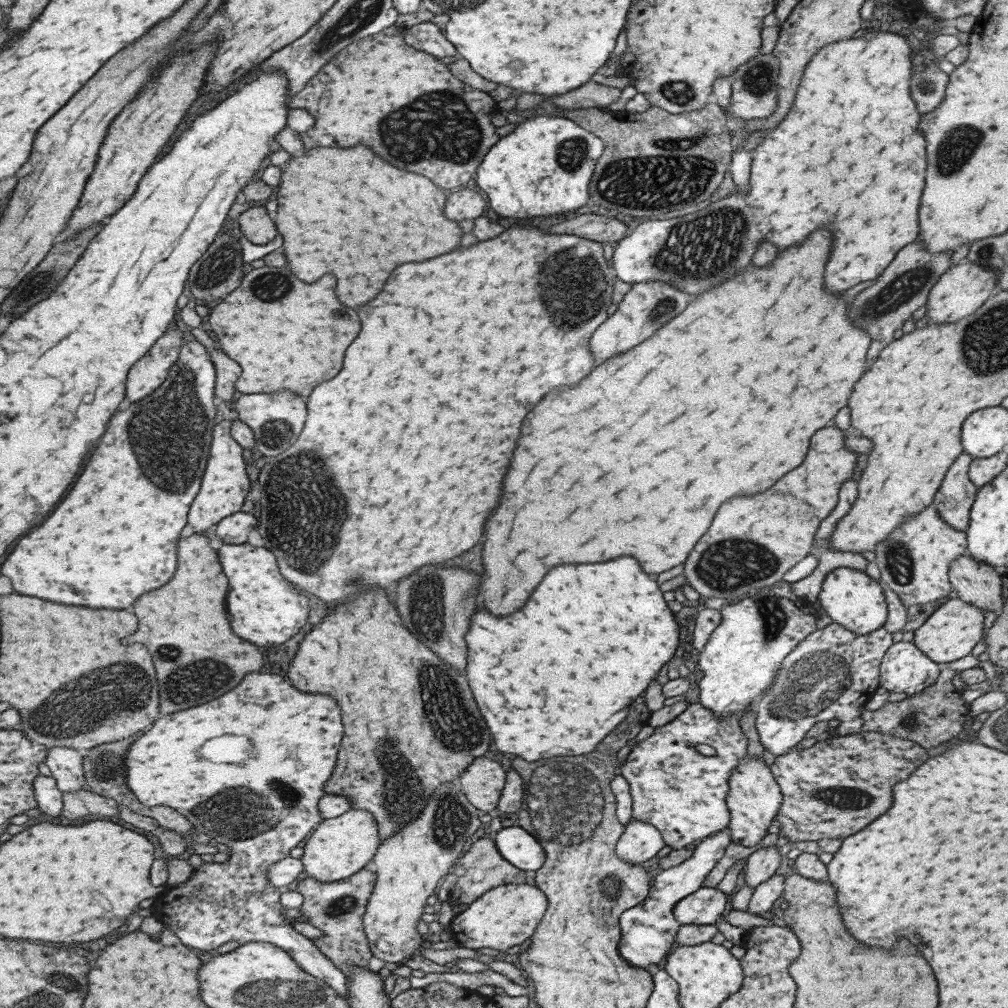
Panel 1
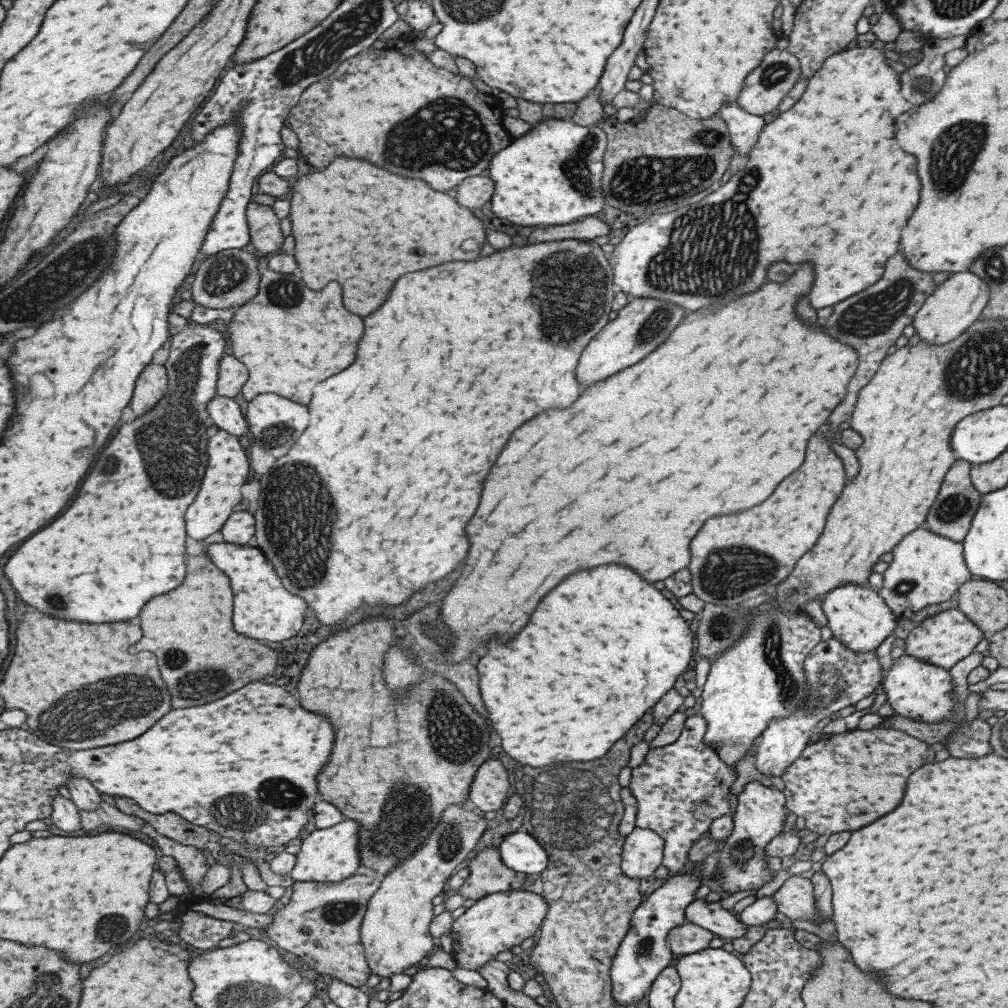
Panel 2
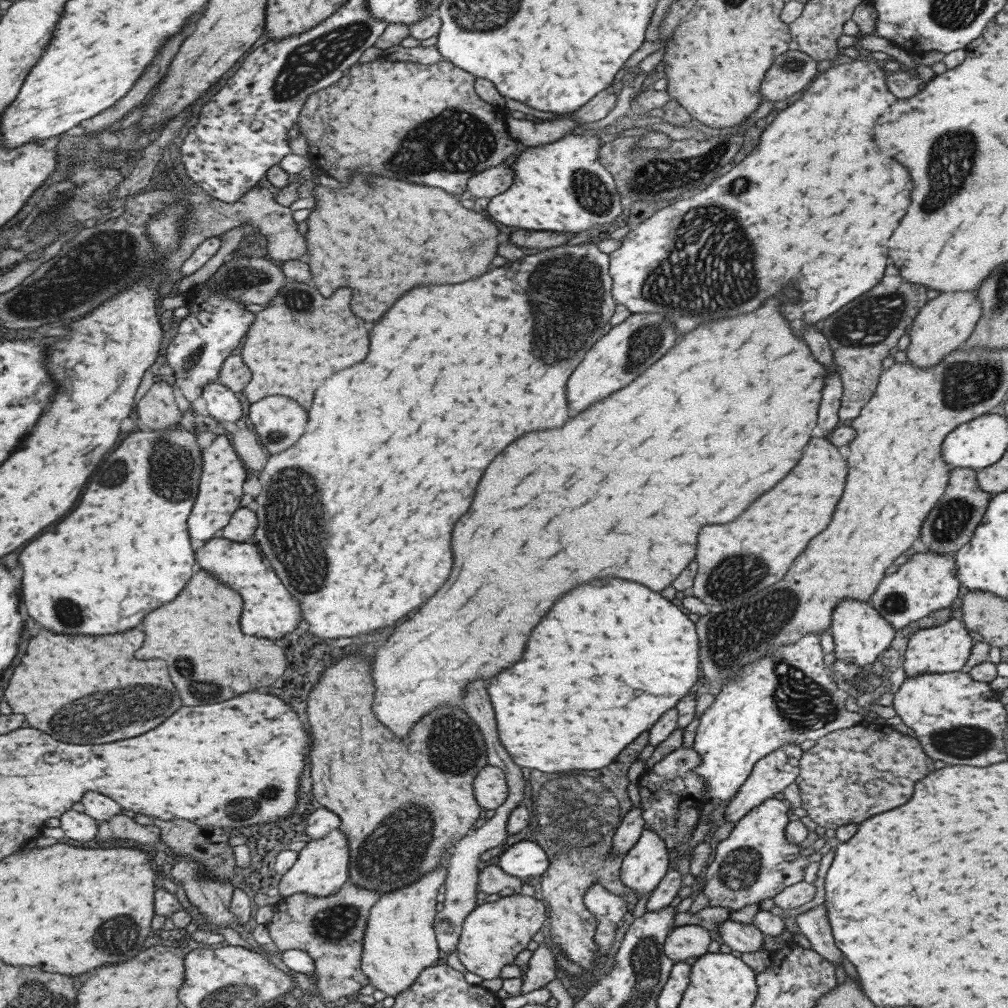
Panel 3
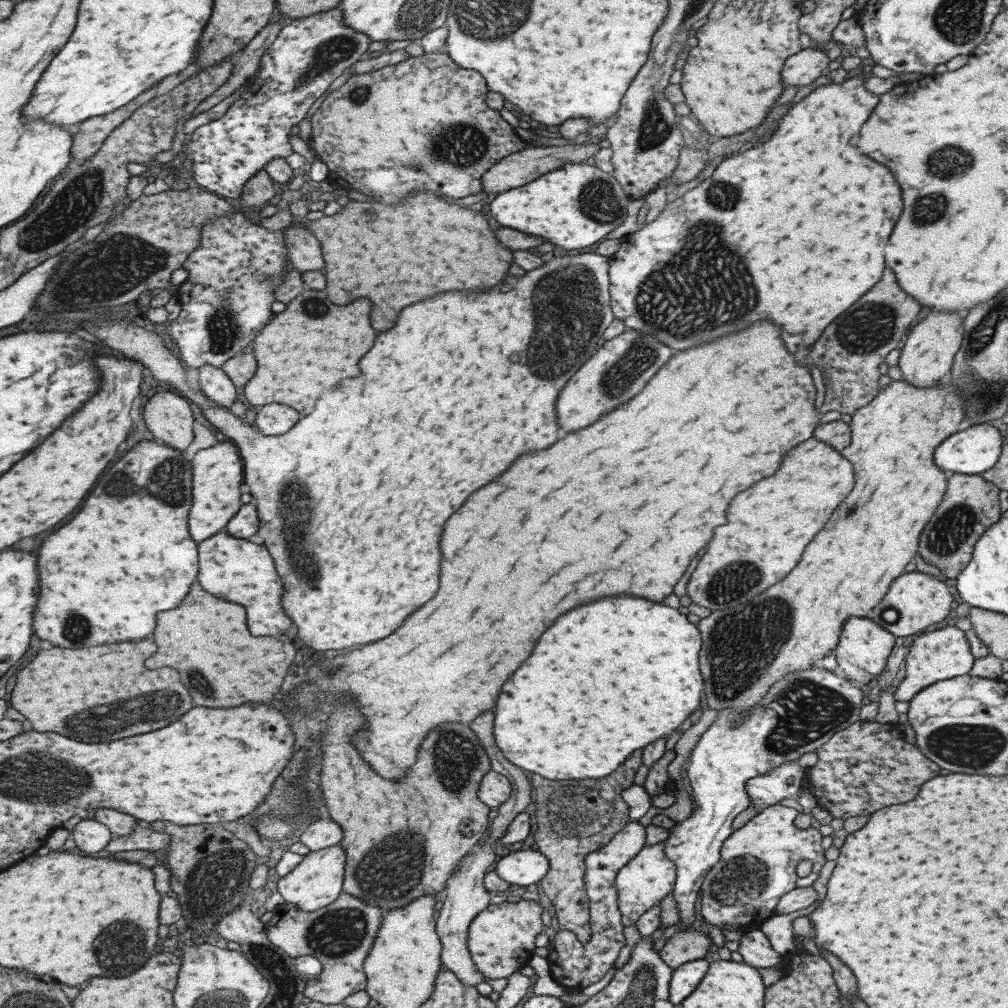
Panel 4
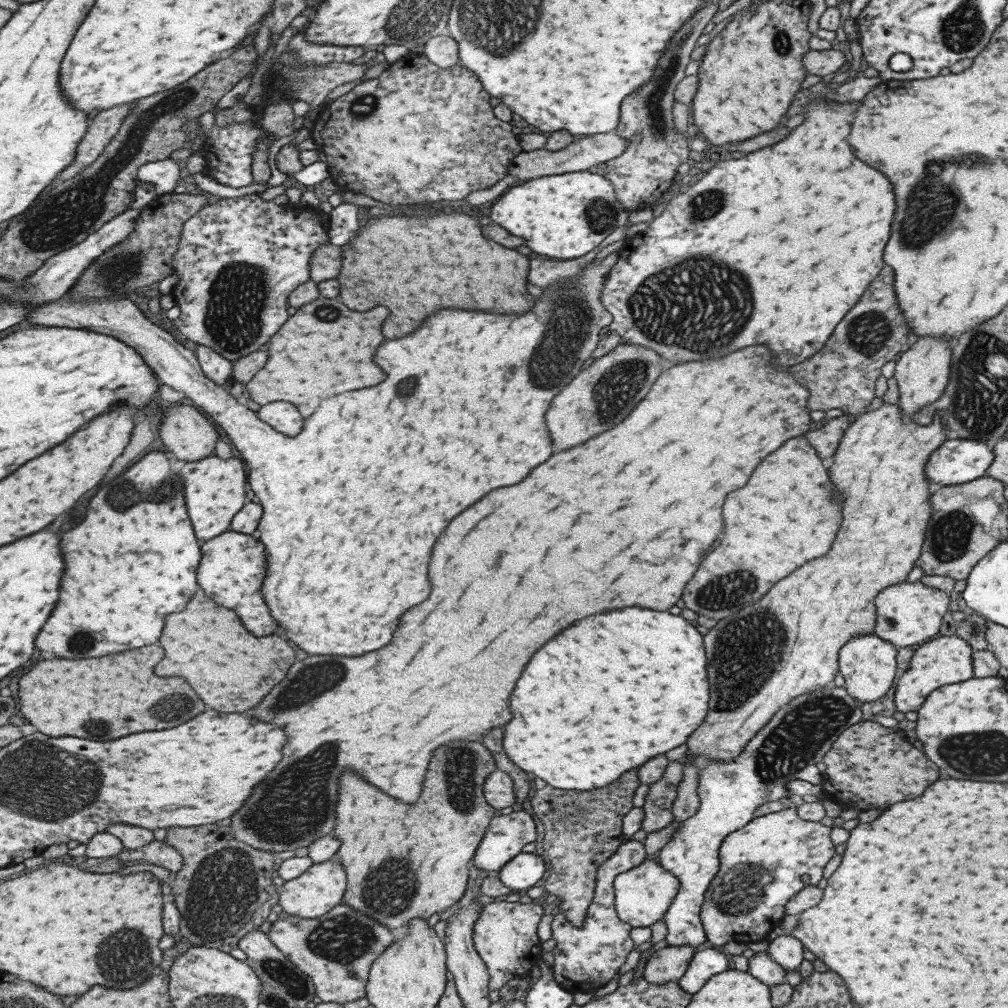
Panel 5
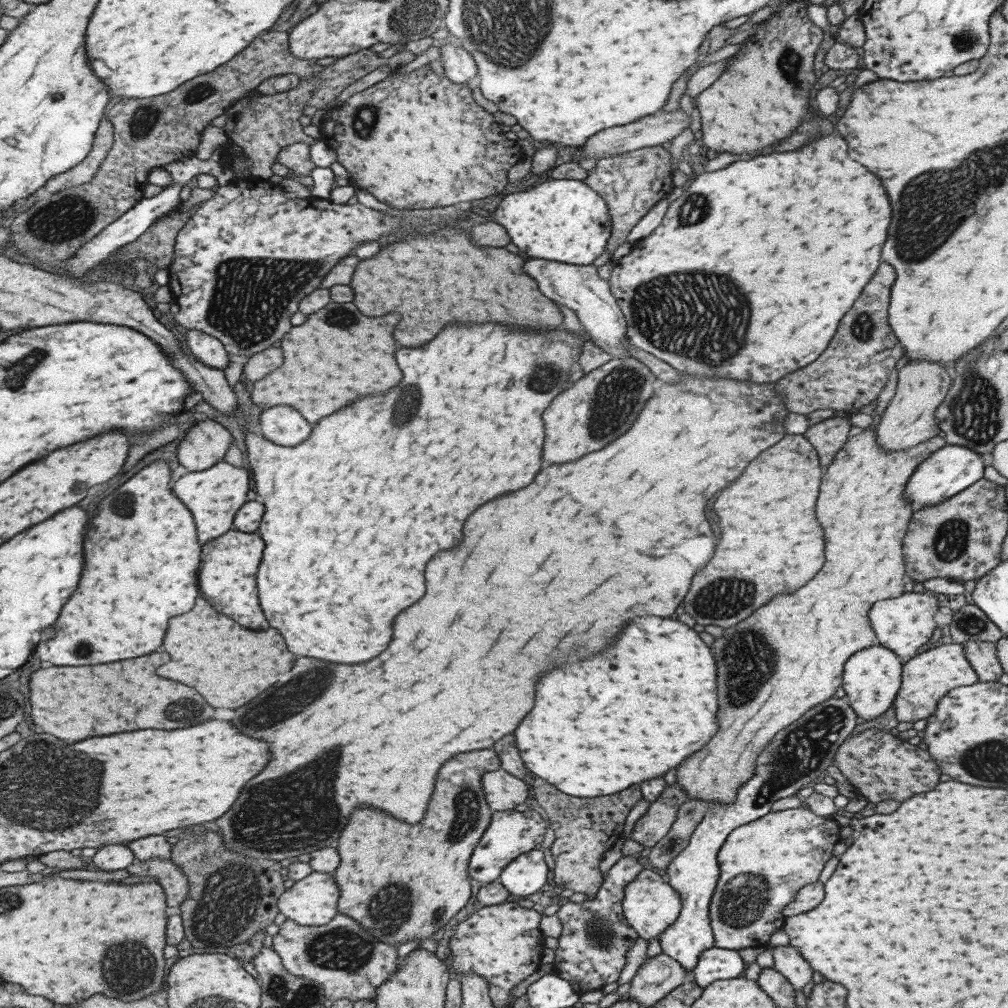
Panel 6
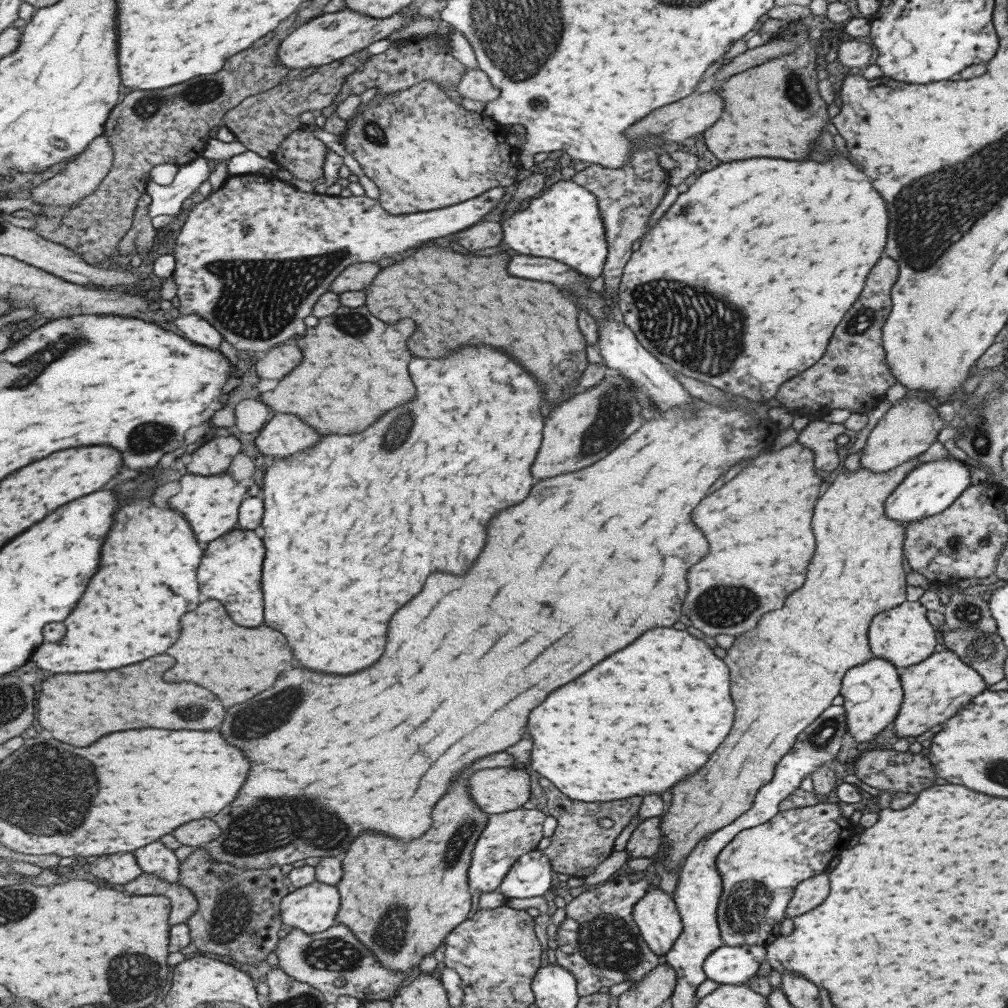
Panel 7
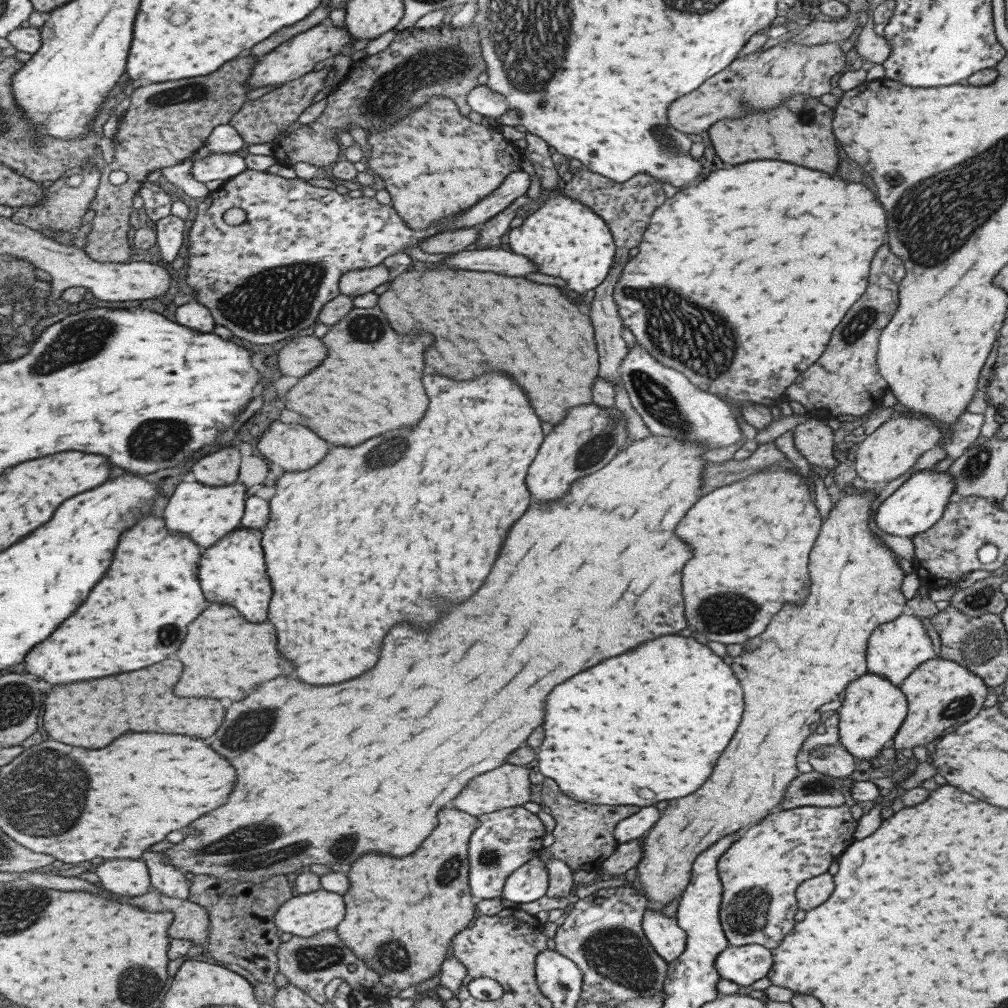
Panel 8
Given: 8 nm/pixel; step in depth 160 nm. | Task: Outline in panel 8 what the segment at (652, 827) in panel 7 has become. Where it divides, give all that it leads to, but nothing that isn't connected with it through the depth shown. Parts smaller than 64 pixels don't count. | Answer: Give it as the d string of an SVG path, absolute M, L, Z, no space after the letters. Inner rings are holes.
M642 837L617 844L614 851L602 862L605 878L622 877L626 870L633 868L641 860Z

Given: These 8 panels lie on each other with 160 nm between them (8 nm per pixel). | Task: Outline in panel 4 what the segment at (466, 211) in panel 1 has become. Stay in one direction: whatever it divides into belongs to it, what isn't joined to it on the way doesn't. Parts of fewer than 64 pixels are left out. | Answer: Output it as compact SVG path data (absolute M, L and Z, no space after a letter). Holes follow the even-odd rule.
M597 141L584 142L579 145L546 146L546 147L526 147L523 150L504 156L498 163L488 168L482 174L482 192L493 192L499 194L510 188L517 188L519 185L534 181L538 176L551 172L562 167L565 163L584 162L588 156L593 156L601 147Z

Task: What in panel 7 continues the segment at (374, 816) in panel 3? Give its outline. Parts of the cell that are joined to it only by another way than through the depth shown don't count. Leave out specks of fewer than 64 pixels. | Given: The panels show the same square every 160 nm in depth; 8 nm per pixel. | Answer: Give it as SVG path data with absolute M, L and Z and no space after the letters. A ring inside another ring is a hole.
M497 752L497 754L485 756L483 760L475 760L475 764L469 764L451 782L451 788L445 792L445 796L435 802L433 812L431 812L431 828L423 836L407 844L399 840L391 840L389 836L377 836L375 832L363 832L349 844L345 856L340 861L342 864L341 878L335 885L340 898L336 922L349 927L353 936L372 952L376 962L381 963L383 968L391 972L409 974L412 968L417 968L425 954L432 953L441 944L447 933L467 918L470 905L469 890L471 889L465 880L465 874L469 868L475 841L487 822L487 815L481 812L472 798L467 796L465 778L469 778L471 772L477 772L479 768L509 766L514 766L514 761L505 752Z

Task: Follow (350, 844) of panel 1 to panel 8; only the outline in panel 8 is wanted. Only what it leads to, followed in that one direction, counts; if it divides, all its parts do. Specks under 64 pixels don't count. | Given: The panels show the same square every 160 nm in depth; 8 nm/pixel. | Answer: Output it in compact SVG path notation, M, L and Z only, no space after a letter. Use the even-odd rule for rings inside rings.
M314 890L292 896L274 912L274 925L281 932L309 938L335 928L345 909L342 896L328 890Z

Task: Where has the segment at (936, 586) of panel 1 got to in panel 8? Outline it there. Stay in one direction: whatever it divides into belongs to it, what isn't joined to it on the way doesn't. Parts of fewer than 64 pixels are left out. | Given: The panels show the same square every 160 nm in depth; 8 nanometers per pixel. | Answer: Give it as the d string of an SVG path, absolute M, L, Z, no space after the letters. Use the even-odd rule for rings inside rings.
M903 611L895 620L879 624L866 642L866 672L876 674L898 686L919 664L935 657L931 640L915 615Z

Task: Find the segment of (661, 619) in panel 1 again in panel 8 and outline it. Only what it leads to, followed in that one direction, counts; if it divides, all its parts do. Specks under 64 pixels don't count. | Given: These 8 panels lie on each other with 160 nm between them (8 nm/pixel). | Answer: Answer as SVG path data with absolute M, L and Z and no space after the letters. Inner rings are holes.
M659 636L655 640L647 640L647 644L639 644L639 648L633 648L631 652L623 652L619 656L607 658L599 662L597 666L587 668L585 672L579 672L553 688L551 694L547 694L547 704L545 704L545 718L543 718L543 742L537 748L537 770L545 776L545 779L555 780L559 790L574 801L581 803L591 803L594 805L609 804L635 804L635 806L649 806L655 804L657 800L669 800L669 798L681 798L697 790L703 780L711 774L715 760L719 758L721 750L727 746L731 740L739 718L743 712L743 700L741 700L741 688L739 682L735 680L733 672L729 670L727 664L721 662L719 656L705 645L695 642L693 638L683 638L683 636ZM641 790L649 790L651 798L655 800L643 800Z

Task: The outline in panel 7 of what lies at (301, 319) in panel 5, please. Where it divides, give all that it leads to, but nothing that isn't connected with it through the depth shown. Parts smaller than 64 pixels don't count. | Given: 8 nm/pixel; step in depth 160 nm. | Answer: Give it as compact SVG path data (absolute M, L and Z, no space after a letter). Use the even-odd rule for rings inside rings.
M364 305L357 308L339 306L333 314L317 320L313 330L307 328L307 332L303 332L303 336L297 340L297 346L303 354L303 360L297 364L297 368L283 376L273 390L261 393L258 397L274 412L289 412L299 416L299 420L307 420L307 424L311 424L311 428L315 428L319 434L361 432L385 410L399 406L415 396L415 388L407 374L407 362L411 354L405 348L405 340L413 328L415 324L407 318L401 318L395 324L383 324L373 318Z

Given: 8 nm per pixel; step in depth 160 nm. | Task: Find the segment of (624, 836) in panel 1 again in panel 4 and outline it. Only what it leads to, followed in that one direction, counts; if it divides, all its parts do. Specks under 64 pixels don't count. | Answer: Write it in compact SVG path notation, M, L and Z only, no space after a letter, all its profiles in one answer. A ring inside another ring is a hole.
M665 841L648 846L643 845L641 850L616 872L614 887L623 926L635 924L648 908L659 904L659 901L672 890L676 874L672 860L665 856L664 846Z

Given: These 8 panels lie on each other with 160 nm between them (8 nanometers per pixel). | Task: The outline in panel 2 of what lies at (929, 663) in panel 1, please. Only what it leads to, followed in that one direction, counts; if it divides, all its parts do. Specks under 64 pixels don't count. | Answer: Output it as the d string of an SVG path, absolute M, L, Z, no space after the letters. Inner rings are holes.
M904 652L899 658L892 660L892 664L883 678L882 689L886 702L890 704L896 715L923 723L934 723L943 717L955 721L952 718L952 706L957 702L954 702L952 698L950 673L944 668L923 662Z

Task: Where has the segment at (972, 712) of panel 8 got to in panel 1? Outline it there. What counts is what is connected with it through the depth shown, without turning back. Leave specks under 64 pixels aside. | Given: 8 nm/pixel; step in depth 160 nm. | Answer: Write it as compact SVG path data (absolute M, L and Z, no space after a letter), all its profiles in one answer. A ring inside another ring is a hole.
M947 599L938 606L913 632L912 643L929 660L939 666L969 655L971 648L981 641L983 634L983 612L976 606L964 603L961 599Z

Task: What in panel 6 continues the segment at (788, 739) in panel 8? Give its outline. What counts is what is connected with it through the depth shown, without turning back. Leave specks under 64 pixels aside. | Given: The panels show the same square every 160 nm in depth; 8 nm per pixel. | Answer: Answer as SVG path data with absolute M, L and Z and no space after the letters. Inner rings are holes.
M867 427L862 432L861 430L854 430L849 435L846 443L836 452L831 462L823 468L821 486L819 486L819 498L817 498L817 508L815 508L817 522L821 524L823 536L825 536L825 562L823 562L823 568L811 580L807 580L807 584L803 584L803 588L797 588L791 594L783 594L783 596L777 596L777 598L769 600L759 610L755 610L747 620L741 620L735 626L723 629L722 636L716 638L711 644L711 653L715 656L715 662L717 662L715 664L715 672L717 672L717 720L719 720L719 730L715 732L715 736L711 736L709 742L703 748L693 752L691 756L687 756L687 760L683 760L683 764L679 764L677 782L679 782L679 786L684 790L687 798L706 800L706 803L709 804L734 803L738 788L742 787L742 784L748 781L752 775L753 767L755 767L755 757L761 749L765 748L767 743L770 743L772 736L778 730L784 729L787 725L793 723L795 719L801 717L809 708L833 697L835 689L842 683L843 663L854 652L862 651L864 648L873 646L877 642L875 633L871 630L869 620L867 620L868 610L871 608L871 605L878 600L895 598L903 593L906 572L901 540L903 540L903 532L907 529L909 520L915 512L911 504L903 498L903 489L905 489L906 482L909 480L915 467L932 452L945 446L946 442L943 440L943 437L935 435L933 438L916 444L914 447L898 451L886 451L876 443L875 437L875 429Z

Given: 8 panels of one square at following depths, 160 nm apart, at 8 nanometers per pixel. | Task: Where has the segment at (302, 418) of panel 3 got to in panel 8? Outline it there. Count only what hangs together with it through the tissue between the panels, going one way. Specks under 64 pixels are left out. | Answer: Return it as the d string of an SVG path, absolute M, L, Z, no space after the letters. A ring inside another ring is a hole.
M278 420L269 423L256 448L277 472L295 472L319 463L327 446L311 430Z

